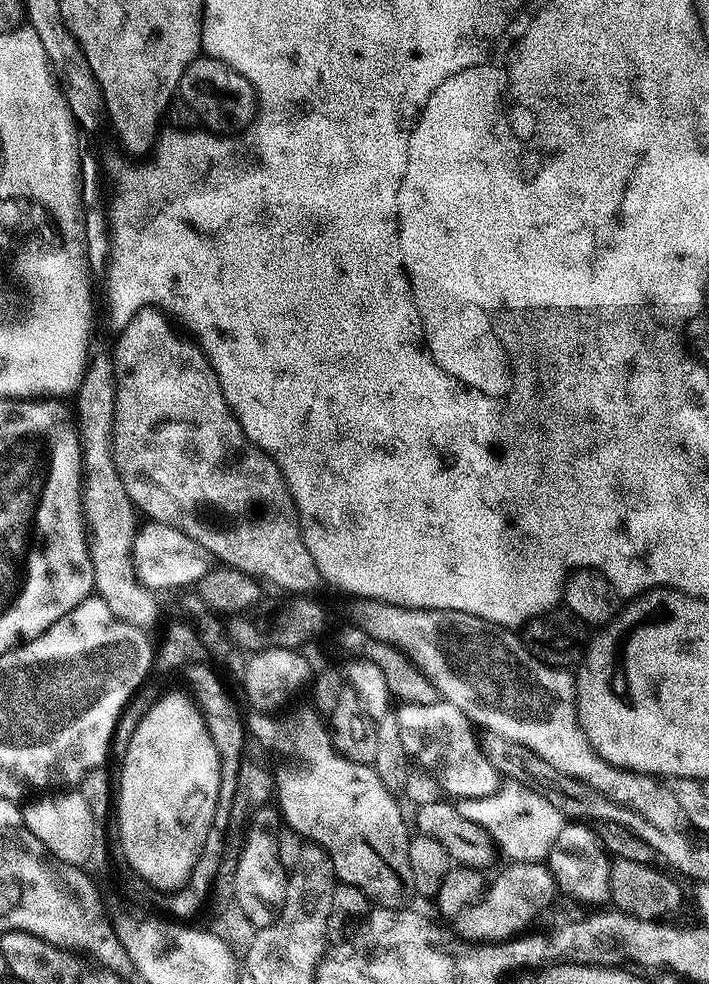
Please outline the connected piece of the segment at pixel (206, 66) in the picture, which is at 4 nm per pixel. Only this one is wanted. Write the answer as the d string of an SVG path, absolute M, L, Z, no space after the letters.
M205 54L190 62L190 66L182 74L178 96L194 109L194 114L198 114L200 124L216 134L239 133L255 120L258 111L252 81L242 78L238 70Z

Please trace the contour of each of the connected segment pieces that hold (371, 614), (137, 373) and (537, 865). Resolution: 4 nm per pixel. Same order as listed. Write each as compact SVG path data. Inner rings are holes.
M359 598L351 604L355 627L406 653L434 682L441 697L458 706L477 729L510 738L510 742L522 742L538 758L546 758L554 770L594 786L598 794L606 794L606 798L642 814L658 830L678 832L685 827L682 807L667 783L614 766L592 748L576 709L575 675L542 662L513 629L458 610L403 608Z
M143 308L138 310L126 322L126 326L119 329L116 345L110 349L112 366L116 375L116 413L114 414L114 430L112 431L112 453L118 470L118 478L122 478L122 486L126 486L126 494L130 494L132 504L141 513L144 512L149 521L174 526L174 530L180 530L199 544L201 549L213 561L221 565L236 568L263 582L265 585L273 584L276 588L288 592L284 594L312 594L316 584L321 583L318 570L314 566L314 558L310 558L310 550L306 550L304 531L300 528L300 513L296 511L296 503L292 500L290 490L280 473L280 467L263 452L257 444L251 444L244 438L244 431L238 422L238 418L230 410L226 398L222 394L222 386L218 386L218 378L210 366L210 362L204 357L200 345L191 339L183 340L172 329L173 321L161 309Z
M512 862L508 864L509 868L497 878L491 881L481 898L479 904L471 904L468 908L462 910L462 914L454 917L454 932L459 939L469 942L483 942L486 944L499 944L505 940L511 940L531 929L535 920L539 921L545 911L551 908L558 896L556 880L552 876L552 871L548 869L544 862Z

